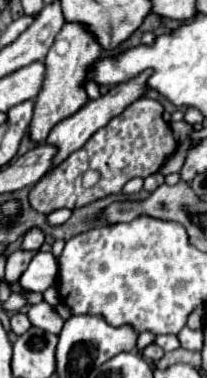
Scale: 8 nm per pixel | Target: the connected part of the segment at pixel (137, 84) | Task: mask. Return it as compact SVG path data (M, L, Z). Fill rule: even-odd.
M138 74L138 78L132 78L130 82L122 82L122 86L114 86L110 88L106 94L102 94L96 100L88 100L86 106L82 106L76 114L72 114L70 118L62 120L60 124L56 124L48 136L48 144L54 144L58 148L58 154L54 158L54 166L58 166L62 160L66 160L74 150L80 150L90 136L94 136L102 126L106 126L112 118L116 118L118 114L122 114L122 110L126 110L126 106L130 106L132 102L136 102L140 96L144 96L150 88L146 86L146 74Z

